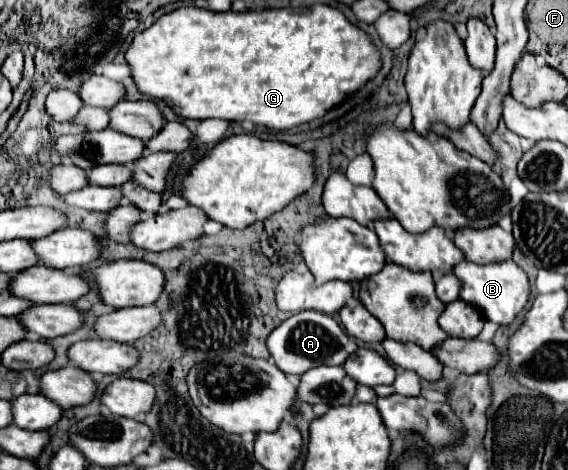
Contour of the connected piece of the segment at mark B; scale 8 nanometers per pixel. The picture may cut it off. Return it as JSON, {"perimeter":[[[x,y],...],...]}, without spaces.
{"perimeter":[[[464,259],[458,267],[454,267],[454,275],[462,279],[460,299],[478,307],[484,313],[484,317],[492,323],[510,325],[528,303],[530,297],[528,277],[512,259],[502,263],[492,263],[492,265],[474,265],[472,261]]]}

